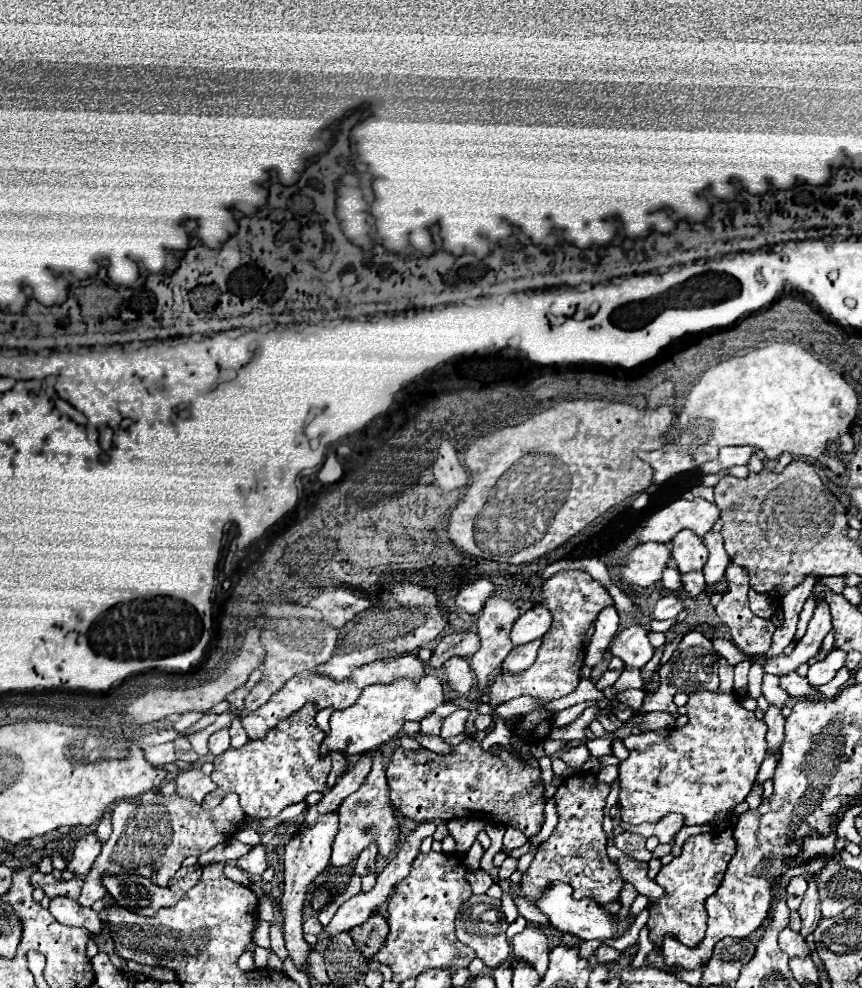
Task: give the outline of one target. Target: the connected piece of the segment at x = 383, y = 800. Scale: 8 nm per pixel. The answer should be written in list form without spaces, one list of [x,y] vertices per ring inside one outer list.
[[[372,752],[372,762],[374,762],[374,766],[372,766],[368,778],[364,780],[364,784],[360,786],[360,790],[354,792],[352,796],[348,796],[338,808],[340,830],[334,838],[332,860],[330,860],[334,866],[350,864],[370,842],[376,842],[380,854],[384,858],[390,858],[398,850],[400,842],[416,826],[410,820],[400,820],[400,816],[396,816],[396,812],[392,812],[392,806],[388,804],[388,784],[386,784],[386,770],[382,764],[382,754]]]

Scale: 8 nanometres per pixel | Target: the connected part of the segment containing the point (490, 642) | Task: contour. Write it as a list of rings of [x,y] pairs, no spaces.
[[[490,594],[488,600],[486,600],[486,604],[484,604],[484,608],[482,608],[480,614],[478,614],[478,622],[476,622],[476,624],[478,624],[480,650],[472,656],[470,666],[472,666],[472,670],[474,670],[474,674],[476,674],[478,682],[480,682],[482,692],[486,690],[490,676],[492,676],[496,670],[500,670],[500,664],[504,662],[504,658],[508,656],[508,652],[512,650],[510,630],[512,630],[512,624],[516,622],[518,616],[520,616],[520,612],[518,612],[518,608],[514,606],[514,602],[508,600],[508,598],[504,598],[504,596],[500,596],[500,594]]]

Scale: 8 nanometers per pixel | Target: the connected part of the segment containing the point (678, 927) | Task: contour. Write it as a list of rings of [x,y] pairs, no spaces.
[[[732,828],[724,832],[698,834],[686,840],[682,854],[678,858],[662,866],[662,870],[656,874],[656,882],[664,888],[664,896],[650,904],[648,908],[650,918],[646,924],[654,948],[660,950],[664,936],[672,936],[688,948],[696,948],[700,944],[700,940],[706,934],[706,918],[708,918],[704,902],[718,890],[728,860],[734,856],[734,850],[736,840],[732,836]]]

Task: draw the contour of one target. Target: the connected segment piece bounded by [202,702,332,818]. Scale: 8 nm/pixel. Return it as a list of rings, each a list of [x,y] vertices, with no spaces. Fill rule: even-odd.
[[[306,702],[298,712],[294,712],[292,716],[288,716],[284,722],[280,722],[276,728],[272,728],[264,738],[260,740],[248,740],[242,748],[228,748],[224,754],[214,758],[214,772],[212,772],[212,780],[216,782],[216,790],[212,794],[208,794],[202,802],[204,808],[214,808],[220,804],[220,800],[228,794],[228,792],[236,792],[240,796],[242,808],[250,818],[272,818],[278,816],[286,806],[290,804],[298,804],[302,802],[310,792],[326,792],[326,778],[332,770],[330,758],[322,758],[318,754],[318,748],[324,740],[324,732],[318,728],[314,716],[316,716],[318,708],[314,706],[314,702]]]

